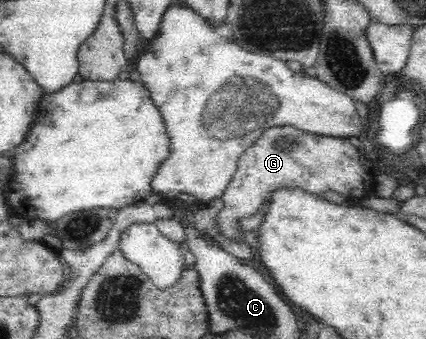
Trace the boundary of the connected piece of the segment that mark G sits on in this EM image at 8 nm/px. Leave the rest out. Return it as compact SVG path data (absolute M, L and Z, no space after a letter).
M294 126L269 128L240 156L233 180L222 196L224 207L216 218L218 230L227 240L239 241L243 236L239 220L255 216L275 190L298 188L319 195L333 190L347 196L351 190L363 188L363 174L365 168L361 165L359 151L349 138L317 135Z

